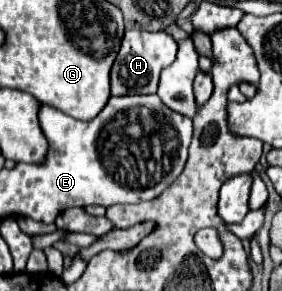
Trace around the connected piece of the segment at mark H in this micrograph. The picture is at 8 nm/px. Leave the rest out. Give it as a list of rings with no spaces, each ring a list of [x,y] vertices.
[[[126,31],[122,39],[122,47],[114,61],[110,81],[112,81],[112,95],[142,95],[142,93],[156,93],[160,71],[174,63],[178,53],[178,41],[172,35],[160,31]]]

